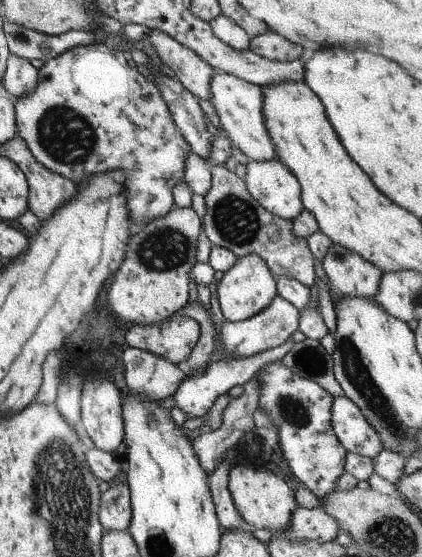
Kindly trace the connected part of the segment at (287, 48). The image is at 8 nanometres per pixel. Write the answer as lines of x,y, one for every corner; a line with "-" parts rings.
271,30
250,38
248,49
254,55
262,56
270,61
287,62
303,59
302,48

